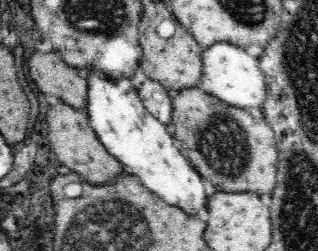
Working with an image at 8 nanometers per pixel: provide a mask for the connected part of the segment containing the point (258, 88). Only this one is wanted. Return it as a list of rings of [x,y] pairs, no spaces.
[[[227,42],[215,43],[203,51],[203,77],[199,87],[217,100],[233,107],[258,114],[267,102],[267,85],[259,67],[259,60],[244,49]]]

